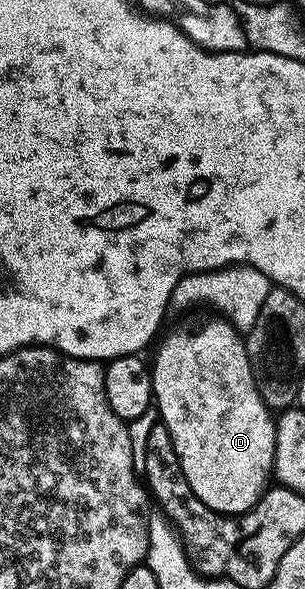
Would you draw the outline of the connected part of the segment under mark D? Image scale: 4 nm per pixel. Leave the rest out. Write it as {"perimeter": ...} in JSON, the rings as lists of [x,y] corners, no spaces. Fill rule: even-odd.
{"perimeter":[[[222,317],[211,318],[215,319],[205,320],[192,331],[187,327],[179,327],[158,340],[159,348],[157,343],[154,348],[155,359],[151,363],[151,394],[157,411],[159,407],[158,418],[169,429],[173,449],[193,493],[197,493],[197,497],[205,501],[209,509],[218,511],[220,515],[242,517],[250,507],[257,505],[272,482],[276,420],[255,384],[247,344],[240,328]]]}

